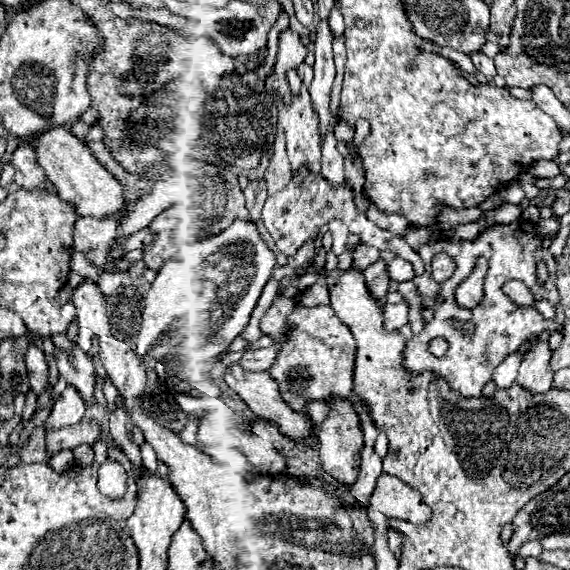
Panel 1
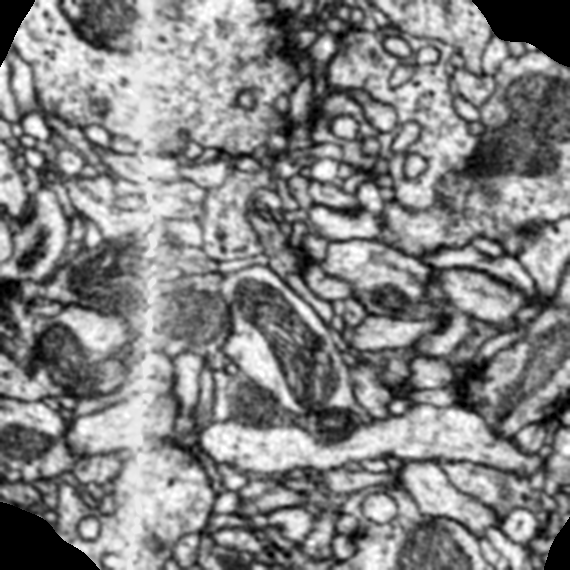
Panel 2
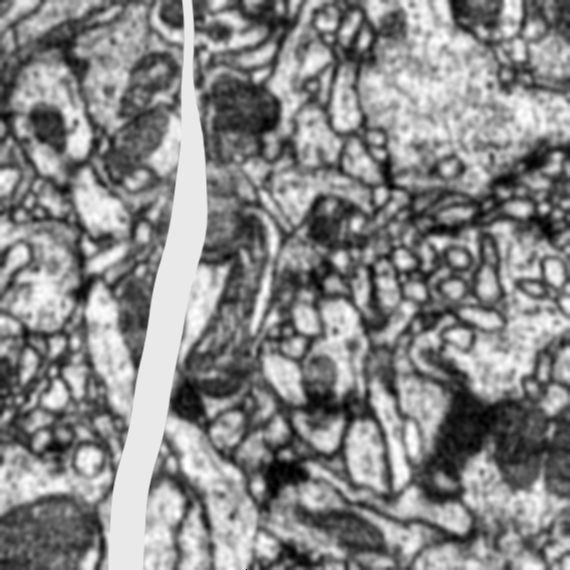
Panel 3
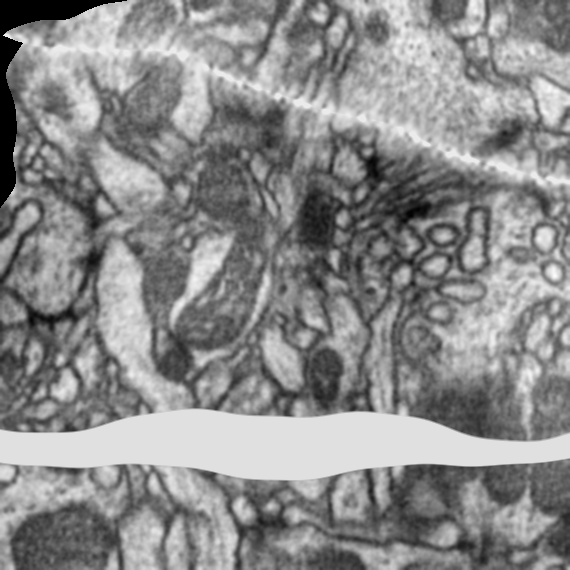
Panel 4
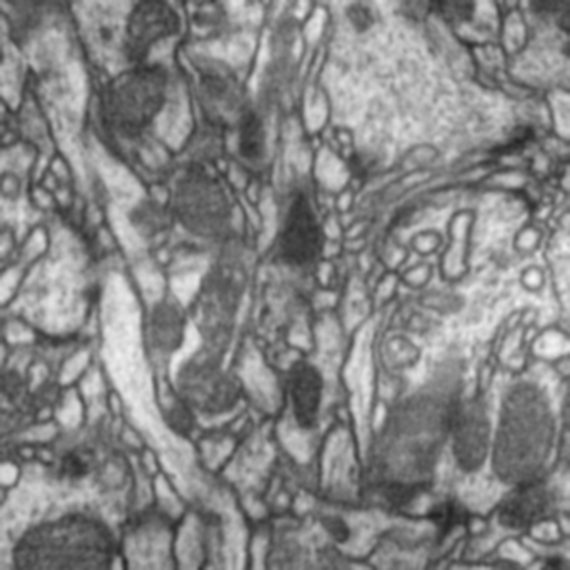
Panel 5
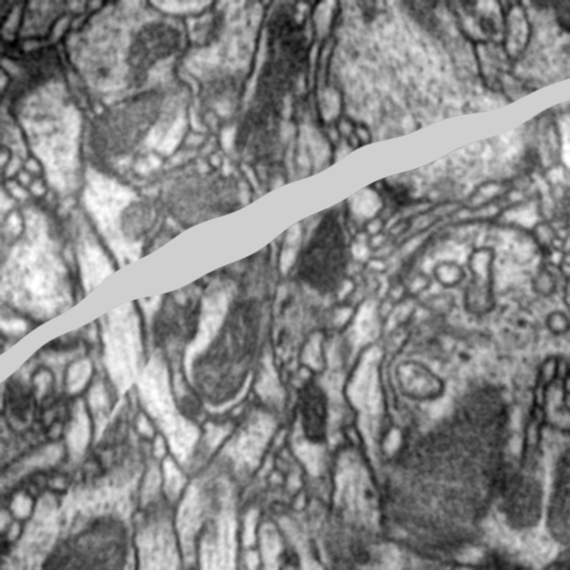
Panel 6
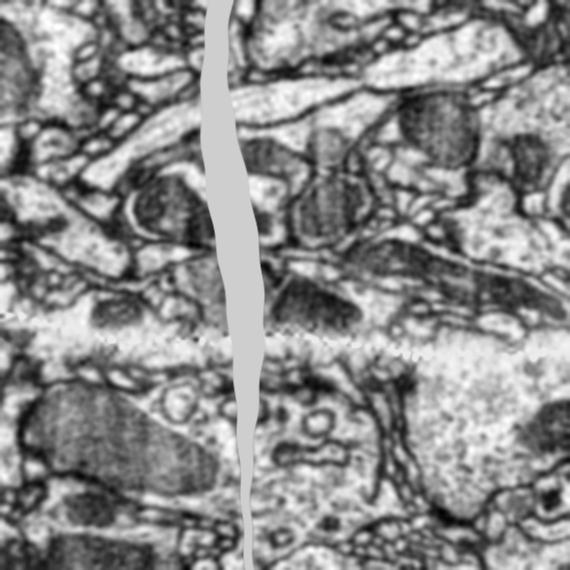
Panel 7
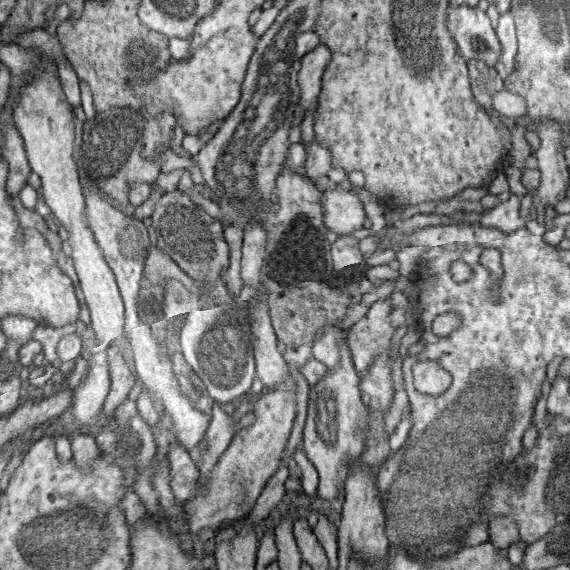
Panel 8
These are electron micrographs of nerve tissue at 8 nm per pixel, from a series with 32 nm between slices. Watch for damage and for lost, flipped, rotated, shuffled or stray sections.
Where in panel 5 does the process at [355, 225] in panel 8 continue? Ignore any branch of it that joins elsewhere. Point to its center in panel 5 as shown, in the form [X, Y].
[329, 171]

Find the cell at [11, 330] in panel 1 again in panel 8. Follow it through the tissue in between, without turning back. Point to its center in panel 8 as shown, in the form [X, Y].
[15, 328]

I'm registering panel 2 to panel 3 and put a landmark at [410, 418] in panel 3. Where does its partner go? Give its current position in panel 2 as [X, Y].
[465, 238]

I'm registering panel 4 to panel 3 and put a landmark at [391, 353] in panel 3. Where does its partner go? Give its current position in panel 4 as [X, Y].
[390, 340]

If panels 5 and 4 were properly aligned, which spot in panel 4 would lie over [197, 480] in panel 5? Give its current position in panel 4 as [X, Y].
[188, 481]

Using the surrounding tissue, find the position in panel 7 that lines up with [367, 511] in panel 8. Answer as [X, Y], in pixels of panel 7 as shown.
[56, 352]

